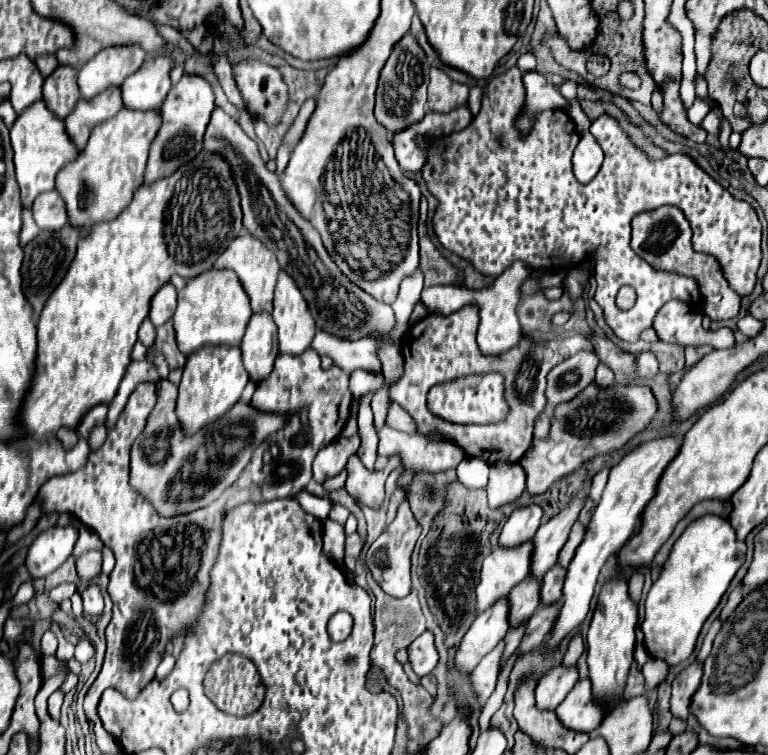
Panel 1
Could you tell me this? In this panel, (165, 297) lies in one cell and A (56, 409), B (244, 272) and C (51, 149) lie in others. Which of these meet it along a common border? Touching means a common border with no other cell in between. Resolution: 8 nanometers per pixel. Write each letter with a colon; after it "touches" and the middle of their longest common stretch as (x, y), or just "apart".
A: touches (154, 295)
B: apart
C: apart

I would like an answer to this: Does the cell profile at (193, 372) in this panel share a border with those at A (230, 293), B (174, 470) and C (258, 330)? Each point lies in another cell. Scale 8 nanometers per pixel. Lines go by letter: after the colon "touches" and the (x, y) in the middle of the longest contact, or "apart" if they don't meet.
A: touches (213, 344)
B: touches (201, 428)
C: touches (243, 362)

